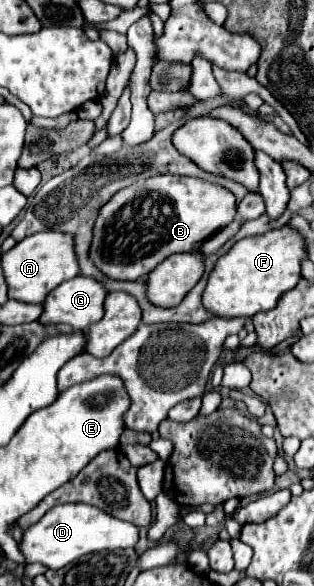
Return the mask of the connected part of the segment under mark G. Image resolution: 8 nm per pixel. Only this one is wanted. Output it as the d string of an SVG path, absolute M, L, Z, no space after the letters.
M75 276L73 280L57 286L43 302L41 324L69 324L75 332L85 330L89 324L101 320L105 288L93 280Z

